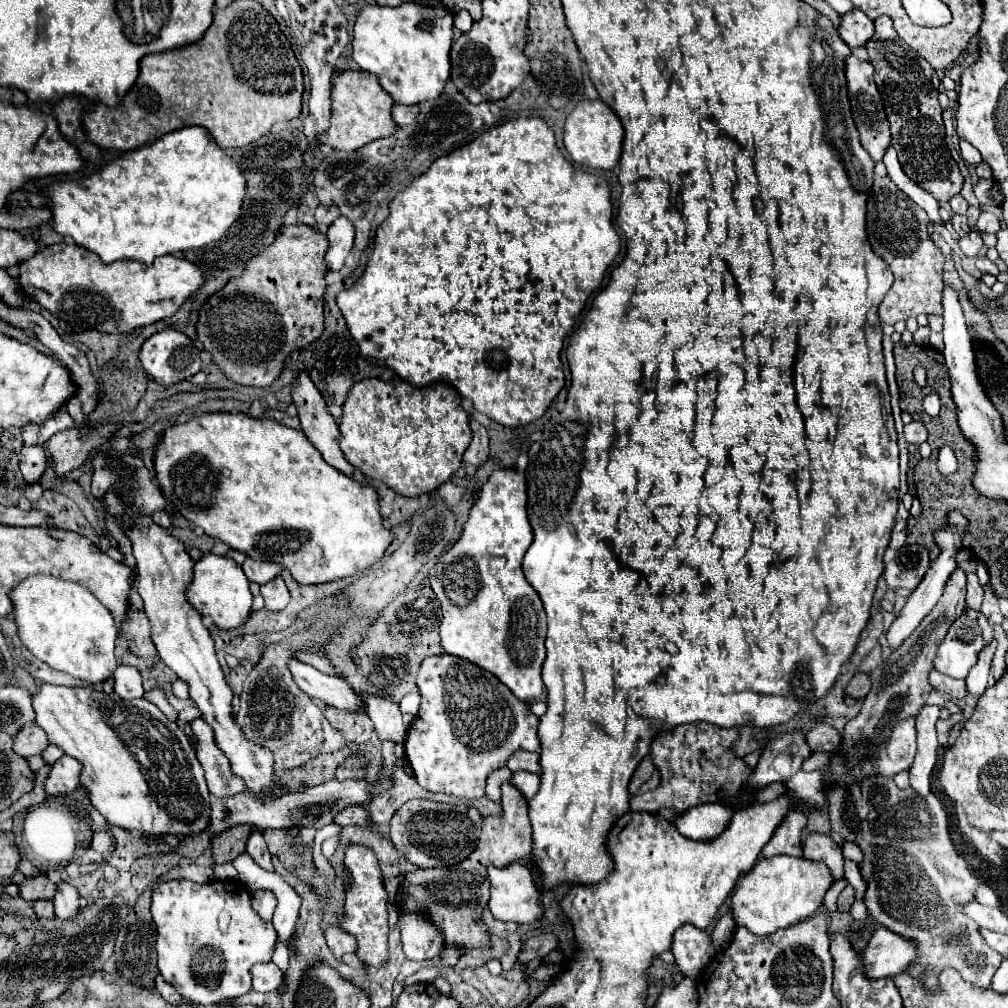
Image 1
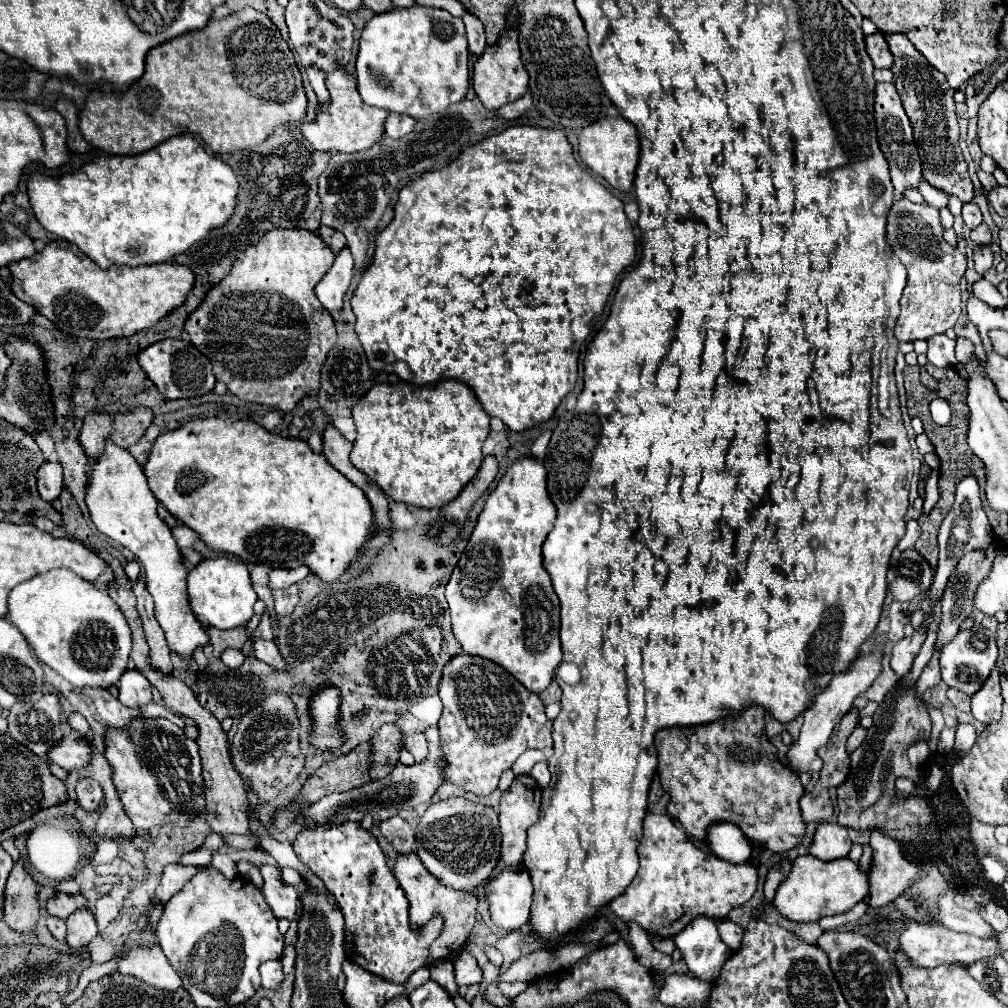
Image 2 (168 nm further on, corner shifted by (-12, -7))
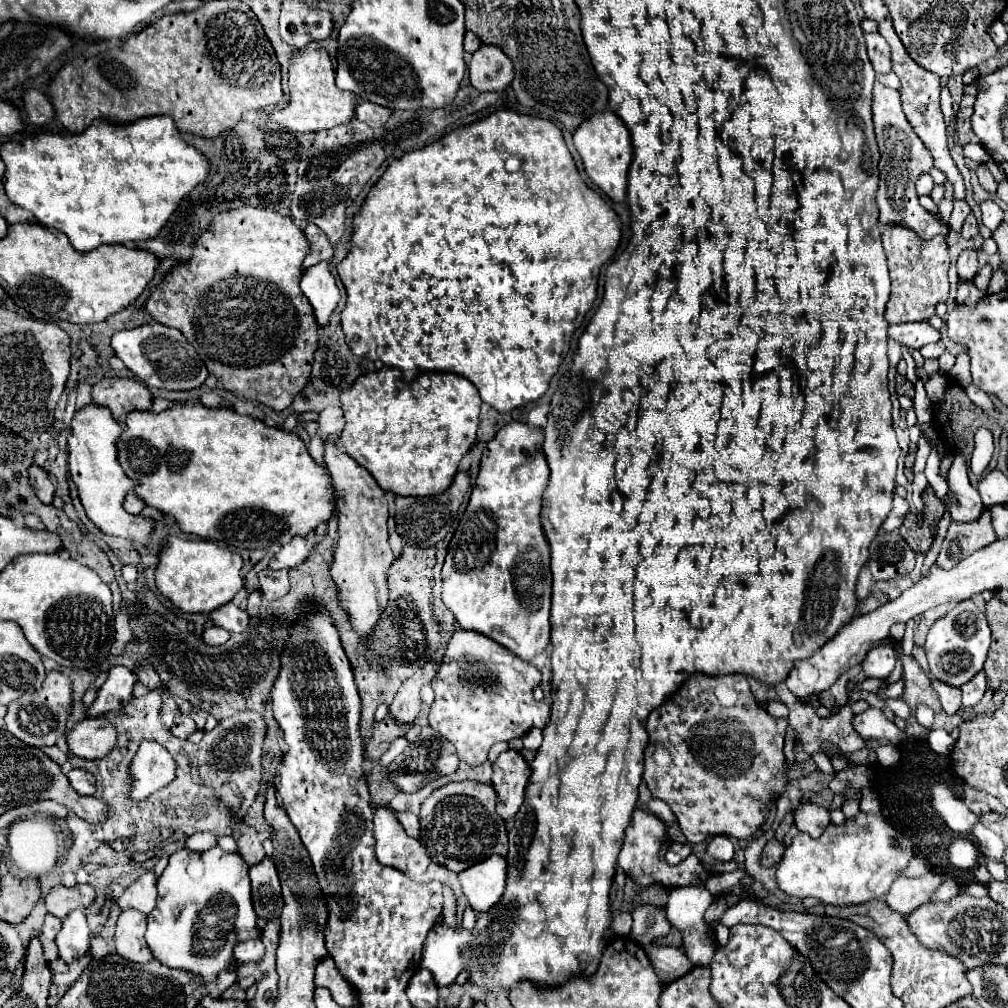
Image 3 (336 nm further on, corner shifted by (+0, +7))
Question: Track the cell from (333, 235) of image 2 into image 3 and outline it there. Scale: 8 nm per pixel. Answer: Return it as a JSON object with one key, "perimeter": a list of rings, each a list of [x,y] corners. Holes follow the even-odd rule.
{"perimeter":[[[309,224],[305,228],[305,236],[307,236],[307,242],[309,242],[309,254],[303,260],[303,270],[311,268],[311,266],[315,266],[315,264],[319,264],[323,260],[331,260],[333,246],[331,246],[329,238],[323,234],[323,230]]]}

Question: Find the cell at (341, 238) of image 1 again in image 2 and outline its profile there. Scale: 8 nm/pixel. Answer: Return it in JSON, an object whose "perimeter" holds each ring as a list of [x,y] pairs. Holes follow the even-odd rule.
{"perimeter":[[[343,248],[335,256],[335,264],[327,272],[327,276],[315,288],[319,302],[329,312],[343,308],[343,296],[351,284],[351,278],[353,278],[353,256],[349,248]]]}

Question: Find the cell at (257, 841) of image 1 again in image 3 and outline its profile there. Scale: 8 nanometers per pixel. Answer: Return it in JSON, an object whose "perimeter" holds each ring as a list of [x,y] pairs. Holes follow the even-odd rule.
{"perimeter":[[[265,858],[261,864],[249,870],[251,886],[253,886],[253,906],[255,914],[263,920],[275,920],[281,916],[283,900],[281,900],[281,886],[277,868],[271,858]]]}

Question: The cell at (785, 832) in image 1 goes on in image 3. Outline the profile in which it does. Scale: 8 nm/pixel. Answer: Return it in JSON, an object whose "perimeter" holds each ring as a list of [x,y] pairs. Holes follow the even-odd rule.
{"perimeter":[[[691,674],[689,680],[685,680],[685,684],[647,718],[649,748],[645,754],[643,780],[647,782],[653,798],[663,800],[677,816],[679,826],[689,842],[703,842],[707,836],[717,834],[733,834],[739,840],[747,840],[765,822],[773,802],[787,786],[787,762],[783,756],[787,728],[787,718],[771,716],[753,698],[749,682],[743,674]],[[655,746],[665,746],[669,750],[673,762],[667,768],[653,762]]]}

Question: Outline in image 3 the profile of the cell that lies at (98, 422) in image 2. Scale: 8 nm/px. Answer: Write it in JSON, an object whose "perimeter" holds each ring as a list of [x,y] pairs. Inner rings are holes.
{"perimeter":[[[105,378],[93,386],[93,402],[109,406],[121,420],[131,410],[151,410],[153,394],[135,378]]]}

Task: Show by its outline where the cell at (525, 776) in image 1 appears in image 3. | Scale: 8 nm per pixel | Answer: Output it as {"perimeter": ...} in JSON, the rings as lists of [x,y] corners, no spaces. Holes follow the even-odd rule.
{"perimeter":[[[541,728],[529,730],[527,736],[523,736],[523,744],[525,744],[527,748],[539,748],[539,746],[541,746],[541,740],[543,740],[543,730],[541,730]]]}

